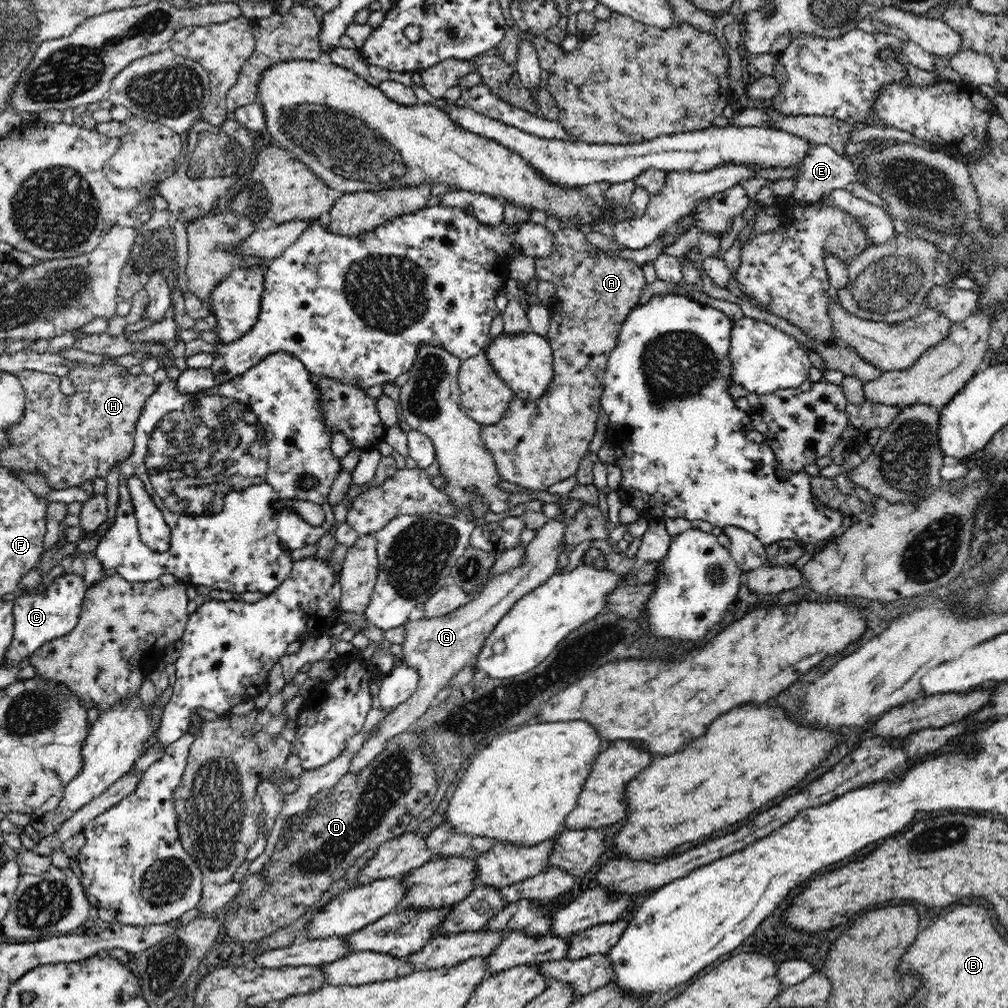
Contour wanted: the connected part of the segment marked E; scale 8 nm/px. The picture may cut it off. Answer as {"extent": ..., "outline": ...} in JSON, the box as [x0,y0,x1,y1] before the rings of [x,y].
{"extent":[782,144,859,203],"outline":[[[826,144],[812,145],[807,151],[806,157],[794,167],[784,167],[782,169],[793,168],[795,173],[789,177],[795,185],[793,193],[794,200],[799,203],[820,202],[822,196],[832,193],[838,188],[848,188],[851,182],[859,181],[859,172],[855,161],[845,154],[837,154]]]}

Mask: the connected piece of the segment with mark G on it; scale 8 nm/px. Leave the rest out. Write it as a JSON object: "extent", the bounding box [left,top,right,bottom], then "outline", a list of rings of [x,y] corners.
{"extent":[348,499,582,775],"outline":[[[564,499],[561,503],[567,506],[567,521],[550,519],[546,526],[536,531],[536,538],[525,547],[525,563],[507,573],[496,575],[485,589],[468,604],[440,617],[419,617],[419,613],[403,626],[405,629],[402,646],[402,662],[420,673],[420,682],[408,700],[399,704],[394,711],[387,714],[374,730],[366,737],[364,744],[353,755],[348,766],[348,773],[357,775],[372,761],[376,760],[388,746],[388,741],[396,735],[406,733],[416,718],[431,707],[436,694],[448,685],[448,681],[460,672],[466,664],[472,663],[480,653],[486,638],[494,631],[495,625],[512,609],[516,600],[520,600],[527,592],[544,584],[550,576],[558,572],[558,544],[564,539],[565,524],[574,518],[576,510],[580,510],[582,501]]]}

